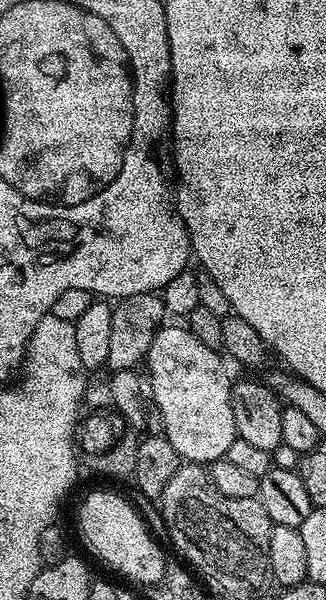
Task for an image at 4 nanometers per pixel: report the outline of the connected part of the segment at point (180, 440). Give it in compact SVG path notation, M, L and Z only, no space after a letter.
M162 326L151 341L149 353L145 356L144 366L149 366L149 381L147 377L147 391L151 402L158 407L162 414L164 436L175 445L182 460L208 465L217 459L224 459L227 449L231 449L231 441L235 441L235 417L231 413L231 378L225 372L225 363L218 352L207 349L199 337L189 332L188 326Z

